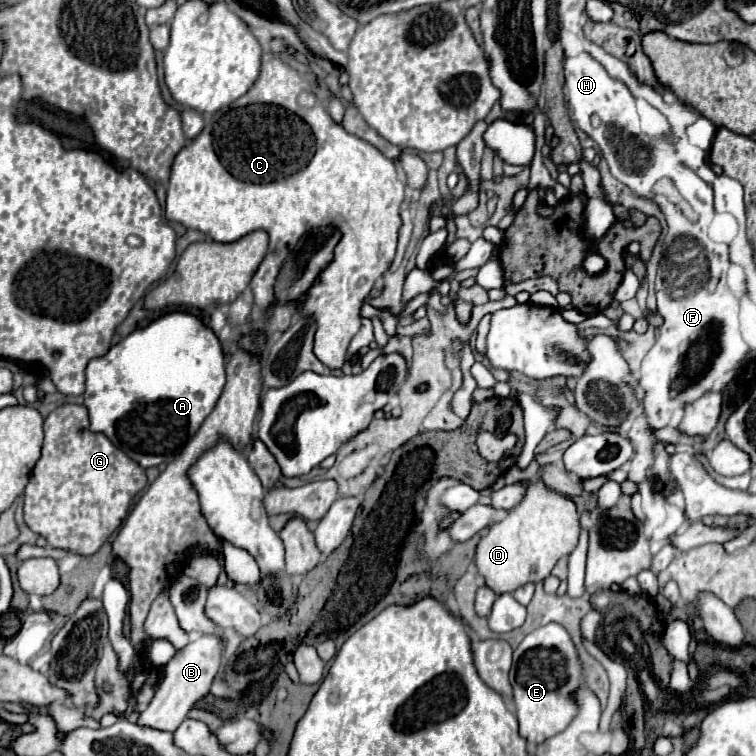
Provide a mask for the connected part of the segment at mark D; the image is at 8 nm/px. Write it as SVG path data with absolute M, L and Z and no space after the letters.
M534 482L528 486L524 500L480 538L476 548L476 566L484 584L500 596L514 592L528 582L542 582L550 576L556 562L576 548L578 538L580 524L574 502L548 490L542 482Z

